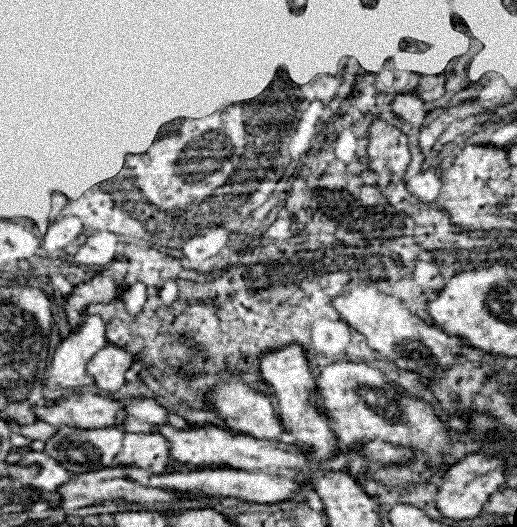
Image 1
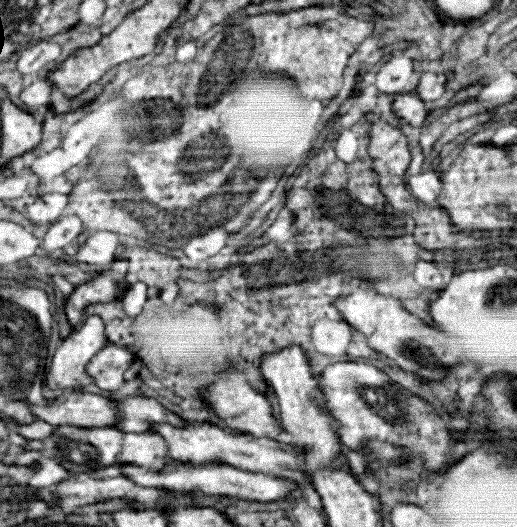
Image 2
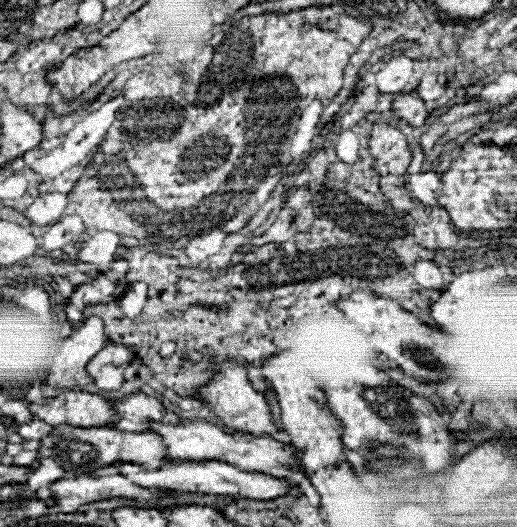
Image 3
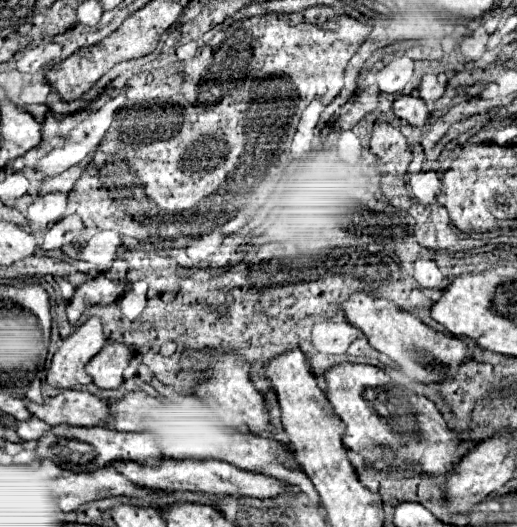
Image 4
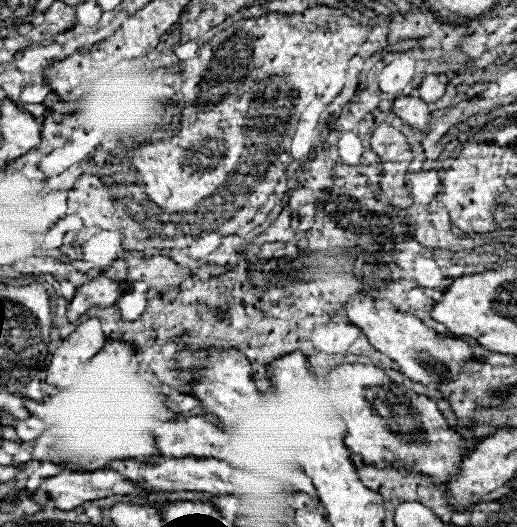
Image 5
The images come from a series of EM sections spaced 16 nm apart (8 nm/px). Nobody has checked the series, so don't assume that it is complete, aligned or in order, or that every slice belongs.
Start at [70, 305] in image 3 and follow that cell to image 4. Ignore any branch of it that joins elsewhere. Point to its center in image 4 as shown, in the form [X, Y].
[101, 291]

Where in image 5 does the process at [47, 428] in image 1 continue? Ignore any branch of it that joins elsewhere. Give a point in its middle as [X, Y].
[27, 430]

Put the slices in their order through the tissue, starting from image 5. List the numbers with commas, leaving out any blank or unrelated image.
5, 4, 3, 2, 1

